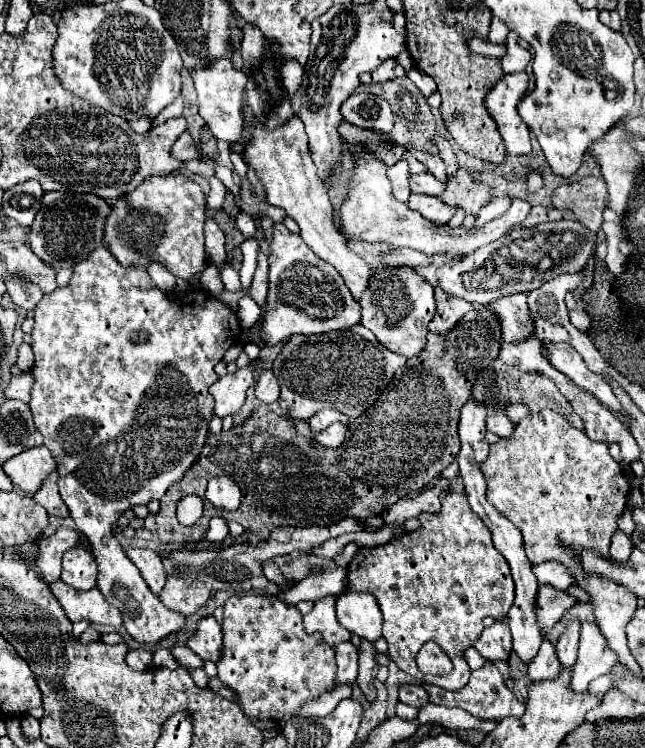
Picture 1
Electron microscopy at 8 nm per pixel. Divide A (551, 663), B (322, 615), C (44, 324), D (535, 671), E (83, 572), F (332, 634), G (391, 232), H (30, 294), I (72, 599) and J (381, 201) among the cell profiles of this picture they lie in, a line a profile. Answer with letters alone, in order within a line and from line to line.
A D
B F
C
E
G J
H
I

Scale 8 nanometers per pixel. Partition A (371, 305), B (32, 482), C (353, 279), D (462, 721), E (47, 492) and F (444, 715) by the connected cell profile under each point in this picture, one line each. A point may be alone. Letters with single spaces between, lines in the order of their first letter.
A
B
C
D F
E

